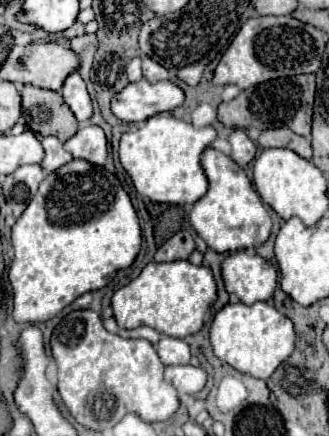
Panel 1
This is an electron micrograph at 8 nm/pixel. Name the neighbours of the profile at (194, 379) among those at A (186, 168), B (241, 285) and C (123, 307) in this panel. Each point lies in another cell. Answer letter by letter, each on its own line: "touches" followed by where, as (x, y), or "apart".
A: apart
B: apart
C: apart

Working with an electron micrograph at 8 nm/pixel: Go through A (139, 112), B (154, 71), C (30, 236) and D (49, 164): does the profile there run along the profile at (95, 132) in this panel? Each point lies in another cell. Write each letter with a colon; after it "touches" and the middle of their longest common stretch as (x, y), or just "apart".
A: apart
B: apart
C: touches (89, 161)
D: touches (67, 150)

